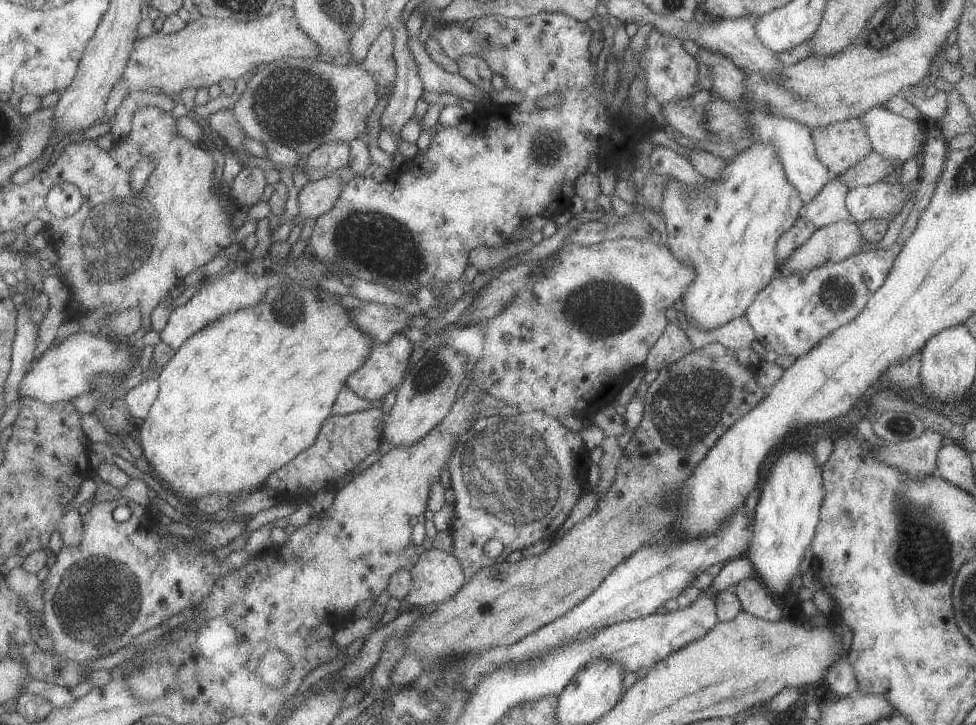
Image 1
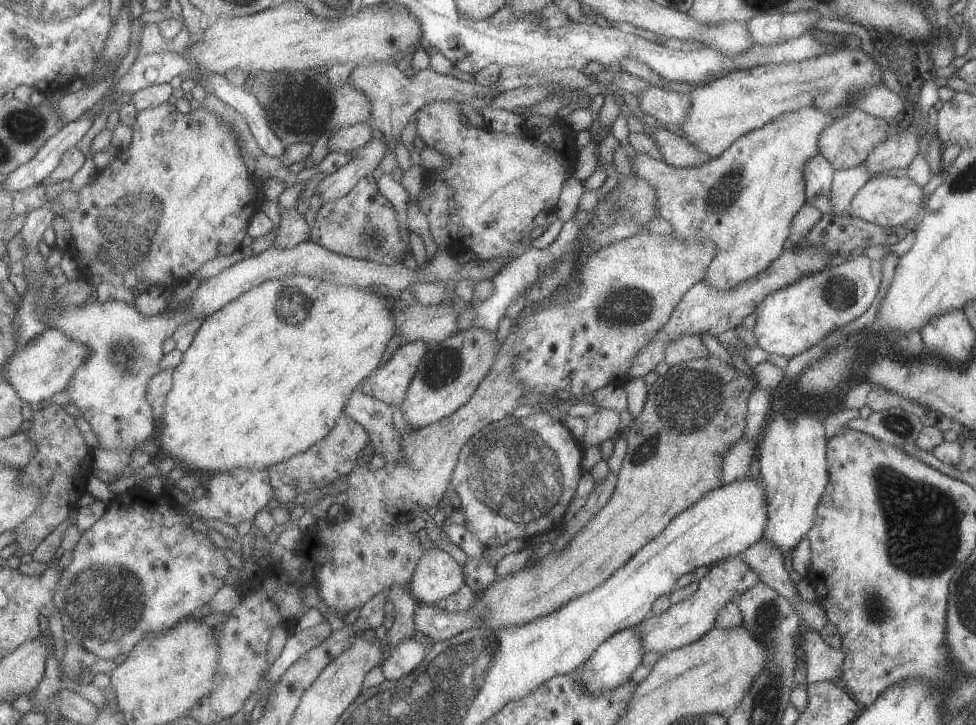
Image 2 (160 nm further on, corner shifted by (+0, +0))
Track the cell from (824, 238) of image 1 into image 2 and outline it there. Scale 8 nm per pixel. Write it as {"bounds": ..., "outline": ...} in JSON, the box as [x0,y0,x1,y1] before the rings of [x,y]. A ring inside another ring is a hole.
{"bounds":[629,246,832,378],"outline":[[[805,246],[805,248],[794,247],[785,249],[782,254],[773,260],[765,270],[745,282],[739,282],[737,286],[729,288],[729,290],[721,290],[717,292],[715,288],[707,286],[705,282],[697,282],[691,286],[681,300],[677,302],[673,312],[671,312],[669,320],[661,326],[661,330],[657,330],[657,334],[637,352],[637,356],[633,358],[631,366],[629,366],[629,377],[642,378],[663,359],[663,350],[671,340],[677,340],[679,336],[685,334],[710,334],[716,338],[719,334],[729,329],[736,329],[741,322],[751,313],[755,311],[755,306],[771,292],[783,289],[798,280],[800,276],[810,273],[817,273],[825,268],[832,259],[823,248],[815,248],[815,246]]]}

